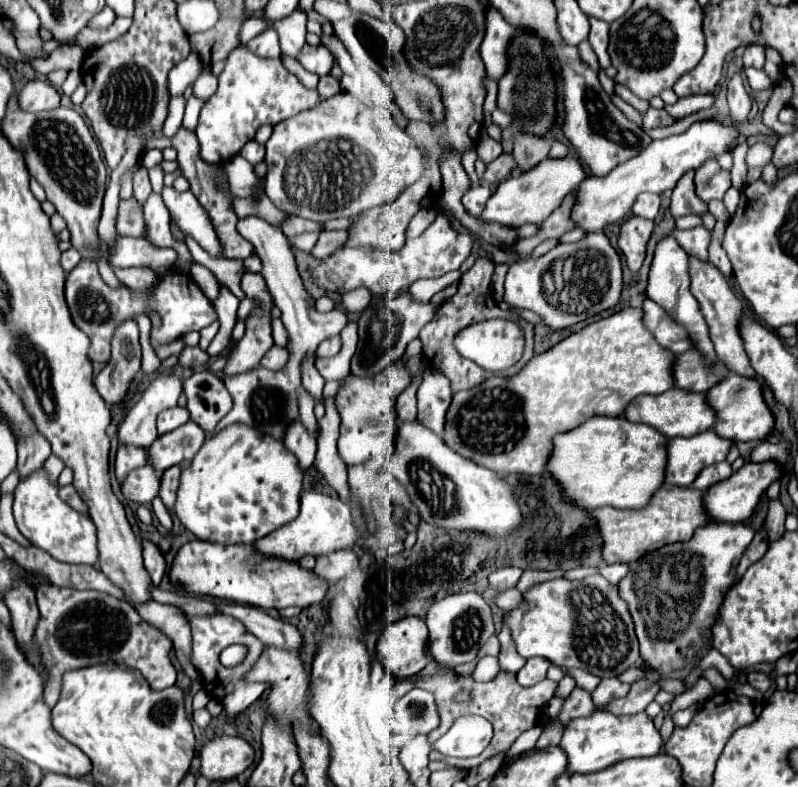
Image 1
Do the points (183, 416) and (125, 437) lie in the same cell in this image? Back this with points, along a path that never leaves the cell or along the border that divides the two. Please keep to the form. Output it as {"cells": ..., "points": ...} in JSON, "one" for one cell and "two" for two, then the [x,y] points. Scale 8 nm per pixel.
{"cells":"two","points":[[158,435],[156,428],[156,420],[157,417],[161,414],[161,411],[164,411],[165,409],[170,409],[171,407],[178,406]]}

